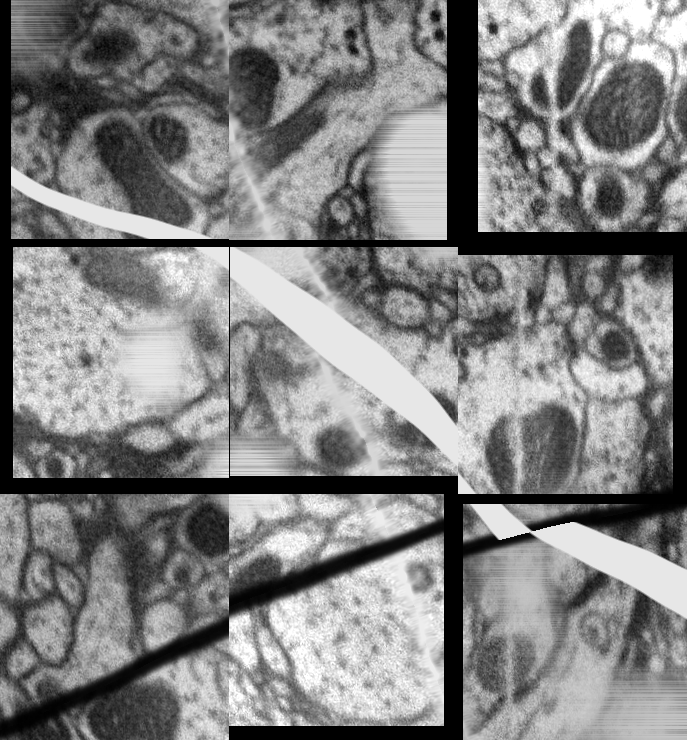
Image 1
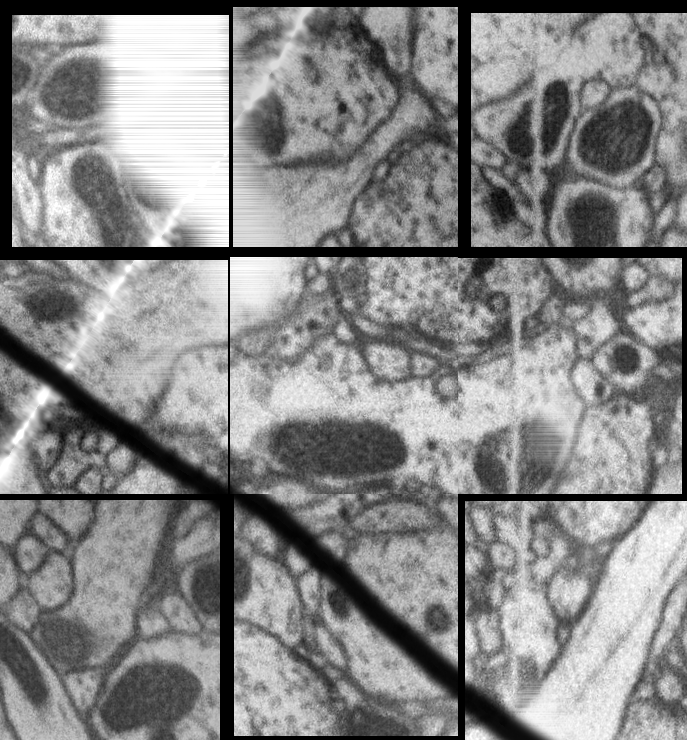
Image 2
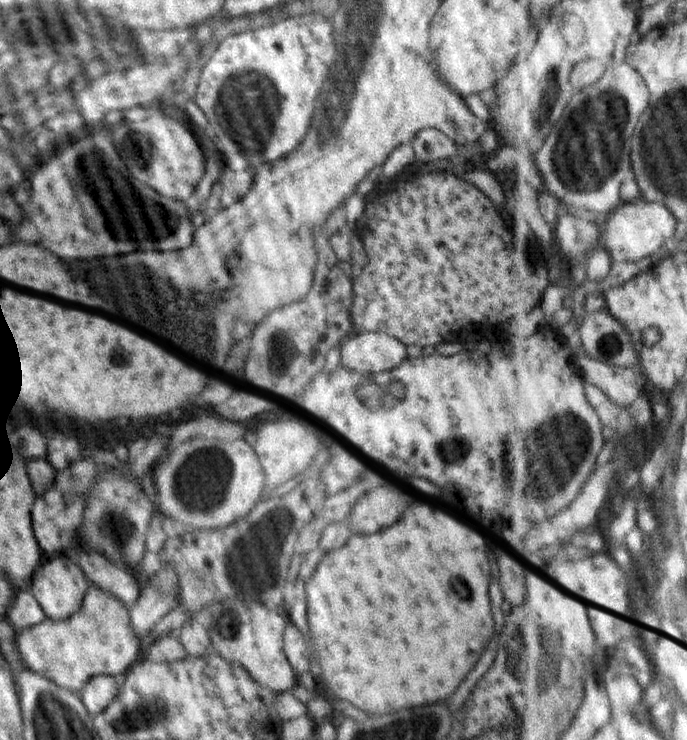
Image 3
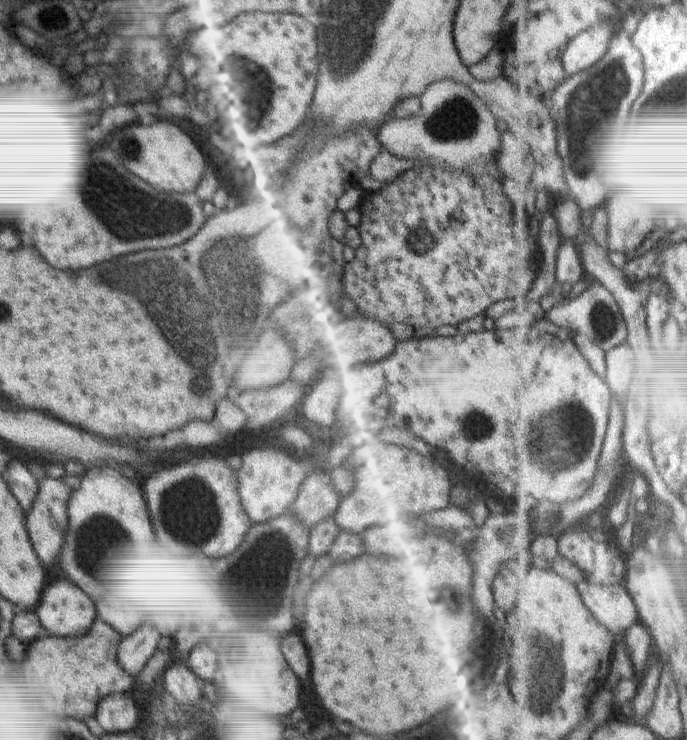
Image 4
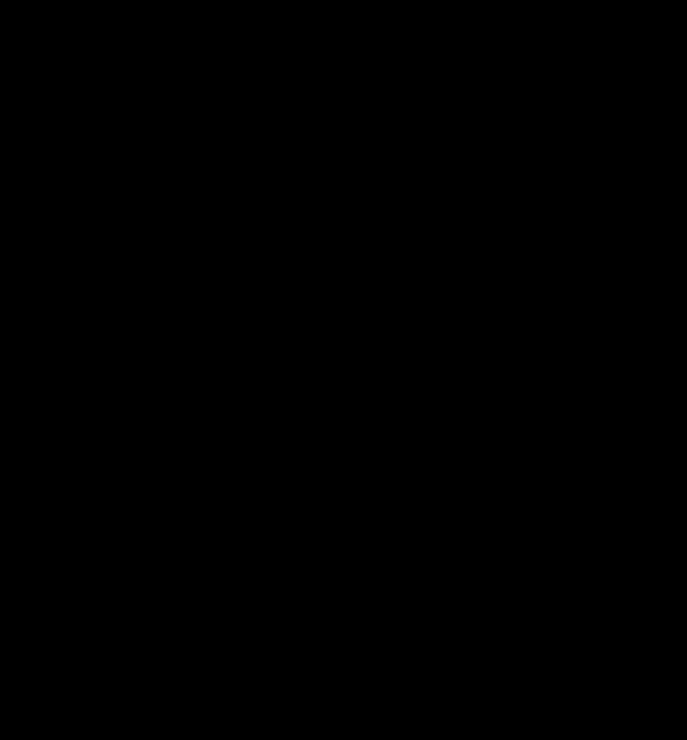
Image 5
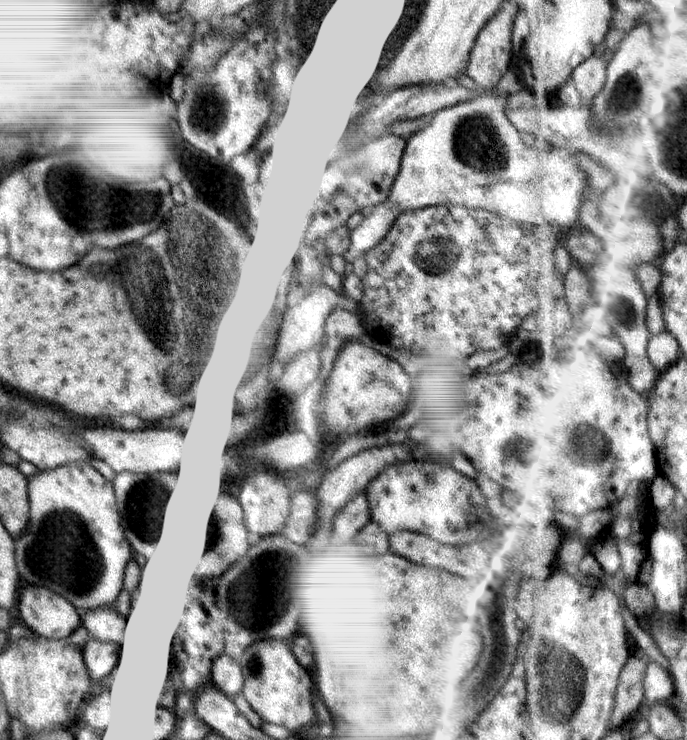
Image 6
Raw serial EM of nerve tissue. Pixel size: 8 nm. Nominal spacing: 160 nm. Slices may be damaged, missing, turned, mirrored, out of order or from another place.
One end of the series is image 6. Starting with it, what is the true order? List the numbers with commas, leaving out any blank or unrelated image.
6, 4, 3, 1, 2

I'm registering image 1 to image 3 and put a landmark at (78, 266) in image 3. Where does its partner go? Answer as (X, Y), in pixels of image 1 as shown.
(97, 261)

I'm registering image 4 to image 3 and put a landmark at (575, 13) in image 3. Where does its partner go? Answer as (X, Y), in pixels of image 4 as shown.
(574, 1)

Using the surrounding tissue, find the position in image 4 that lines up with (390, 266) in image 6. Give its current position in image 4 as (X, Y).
(371, 243)

